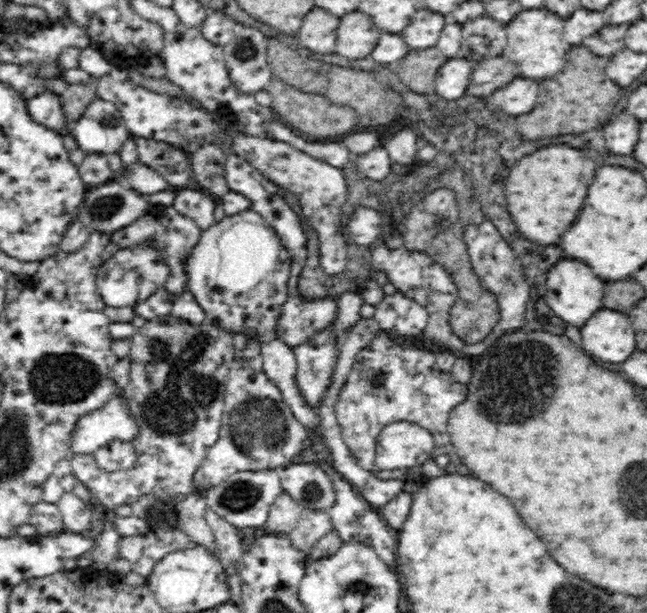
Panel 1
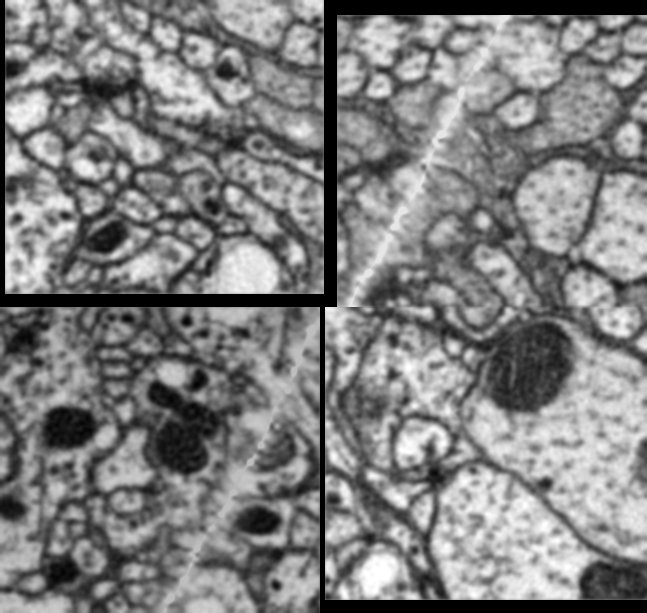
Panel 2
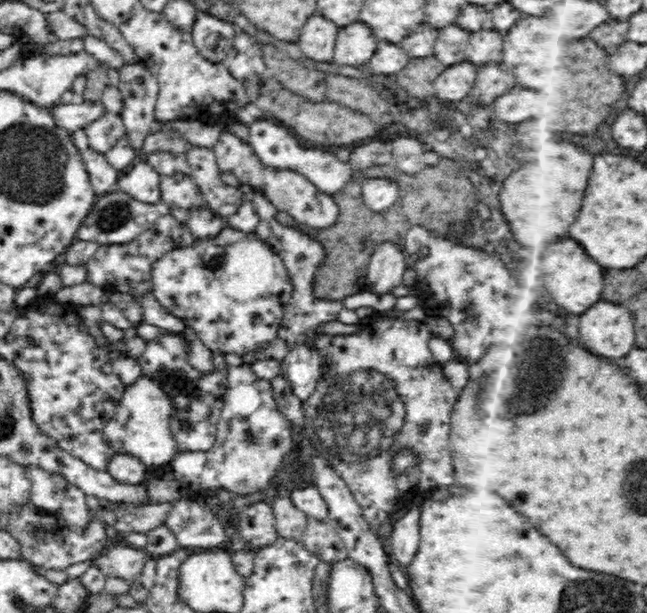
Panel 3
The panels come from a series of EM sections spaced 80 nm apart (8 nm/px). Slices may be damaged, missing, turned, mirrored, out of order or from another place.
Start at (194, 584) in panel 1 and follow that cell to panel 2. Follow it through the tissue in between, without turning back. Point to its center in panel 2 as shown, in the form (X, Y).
(219, 601)

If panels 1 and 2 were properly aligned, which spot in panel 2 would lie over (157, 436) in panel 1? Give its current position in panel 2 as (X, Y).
(163, 475)

